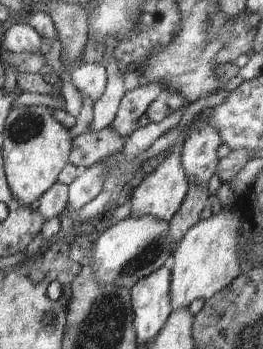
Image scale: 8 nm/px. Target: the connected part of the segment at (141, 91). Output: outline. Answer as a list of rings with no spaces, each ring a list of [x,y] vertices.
[[[150,83],[128,90],[120,100],[116,117],[110,127],[125,142],[128,141],[130,135],[138,129],[138,121],[146,113],[150,103],[162,98],[163,90],[166,90],[166,85],[160,83]]]

